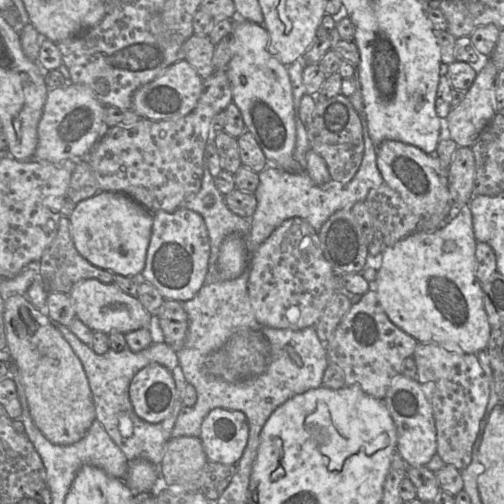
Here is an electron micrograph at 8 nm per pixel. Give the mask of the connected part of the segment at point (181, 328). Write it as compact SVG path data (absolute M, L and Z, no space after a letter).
M164 299L157 317L164 335L163 342L175 352L179 351L186 341L189 322L182 303L176 300Z

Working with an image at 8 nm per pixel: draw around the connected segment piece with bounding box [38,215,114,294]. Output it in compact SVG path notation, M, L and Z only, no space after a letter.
M61 216L57 235L51 244L44 250L38 270L38 279L48 292L59 292L69 294L73 286L84 279L97 279L102 283L111 284L114 274L108 270L98 268L88 262L76 250L70 233L69 217Z

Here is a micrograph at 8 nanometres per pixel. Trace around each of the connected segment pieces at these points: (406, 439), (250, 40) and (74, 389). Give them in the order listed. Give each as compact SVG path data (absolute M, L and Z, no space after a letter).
M400 373L382 399L397 430L397 452L408 466L425 466L437 453L436 427L431 402L418 380Z
M235 20L231 37L232 57L227 64L232 101L239 108L248 130L266 159L276 166L293 157L296 144L296 123L292 84L287 66L270 52L270 35L264 26L248 20Z
M12 294L7 297L3 317L6 350L21 376L34 424L53 444L78 442L95 420L92 392L79 358L52 320L39 312L26 295Z

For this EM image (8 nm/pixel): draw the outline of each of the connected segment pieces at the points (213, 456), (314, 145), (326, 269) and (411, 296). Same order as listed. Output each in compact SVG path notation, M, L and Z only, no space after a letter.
M214 408L202 421L200 439L208 461L236 465L248 434L249 424L243 412Z
M342 93L317 100L311 123L307 126L310 147L326 162L332 180L348 183L358 171L364 154L363 127L348 97Z
M292 217L282 222L249 256L249 264L248 294L256 320L260 324L294 331L315 327L335 294L335 285L334 270L323 254L318 231L309 222L299 217Z
M464 205L458 214L434 231L413 232L386 247L377 275L377 295L390 321L419 343L457 344L465 354L477 354L486 349L491 326L484 309L484 293L476 277L476 244L472 214Z

